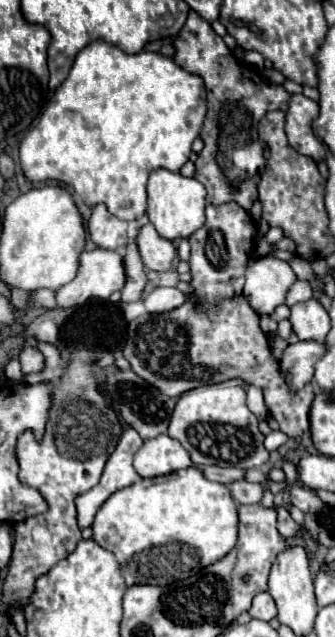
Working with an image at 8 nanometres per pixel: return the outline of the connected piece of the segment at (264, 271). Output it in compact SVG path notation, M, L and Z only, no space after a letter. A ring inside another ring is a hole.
M265 256L255 260L247 268L247 282L243 296L249 306L261 316L271 314L277 306L285 302L289 286L297 280L289 262Z

